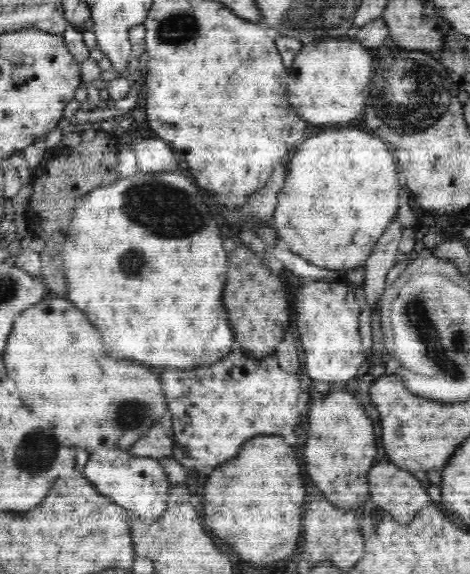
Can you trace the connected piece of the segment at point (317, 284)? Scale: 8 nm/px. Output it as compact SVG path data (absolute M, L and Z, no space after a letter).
M304 278L303 287L297 291L297 327L301 335L301 345L305 353L305 376L303 379L311 384L319 381L333 383L333 381L349 381L353 379L359 369L366 361L361 337L359 337L359 317L366 304L366 295L362 287L355 287L355 284L325 283L323 280L310 280Z

